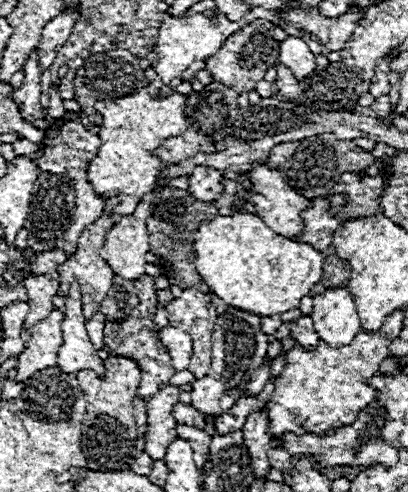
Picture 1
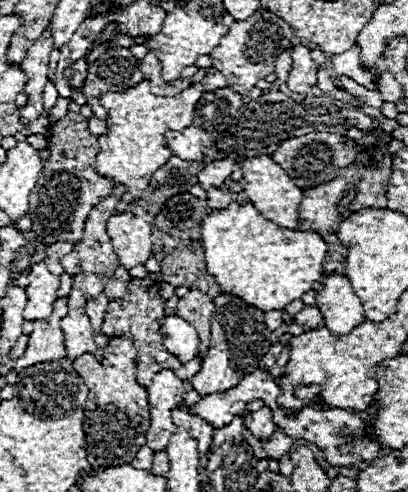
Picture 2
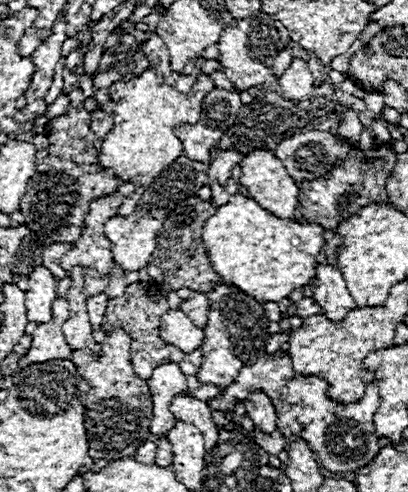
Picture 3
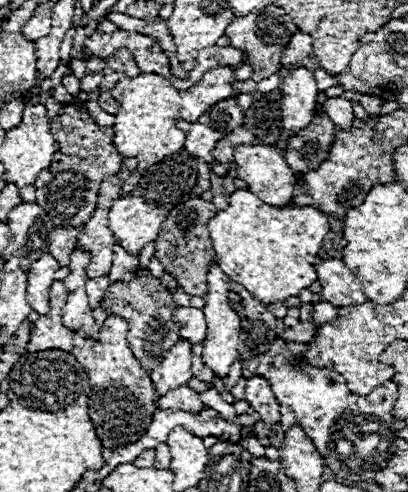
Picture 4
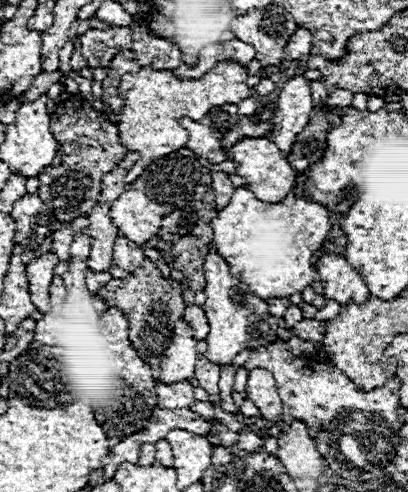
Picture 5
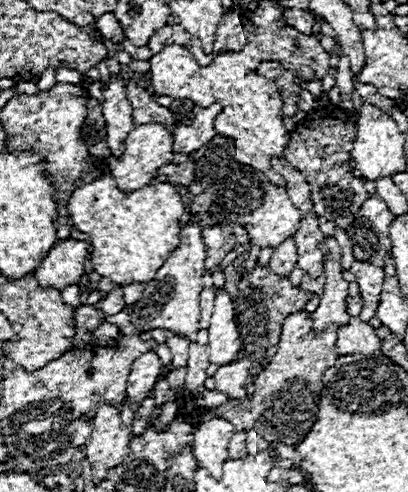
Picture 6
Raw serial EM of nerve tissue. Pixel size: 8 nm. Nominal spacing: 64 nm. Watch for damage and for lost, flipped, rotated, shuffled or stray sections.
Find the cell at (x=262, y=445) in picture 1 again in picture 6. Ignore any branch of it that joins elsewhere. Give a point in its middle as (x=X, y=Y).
(x=145, y=372)

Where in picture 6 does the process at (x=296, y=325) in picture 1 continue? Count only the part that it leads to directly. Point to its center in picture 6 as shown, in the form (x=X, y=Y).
(x=71, y=295)

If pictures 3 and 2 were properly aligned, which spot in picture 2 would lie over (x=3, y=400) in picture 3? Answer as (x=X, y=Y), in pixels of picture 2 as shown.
(x=4, y=399)

